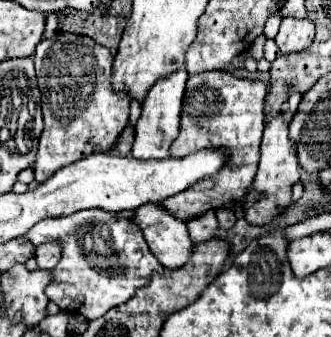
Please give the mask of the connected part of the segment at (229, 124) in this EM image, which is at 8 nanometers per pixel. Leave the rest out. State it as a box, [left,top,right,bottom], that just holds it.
[160,71,266,221]

